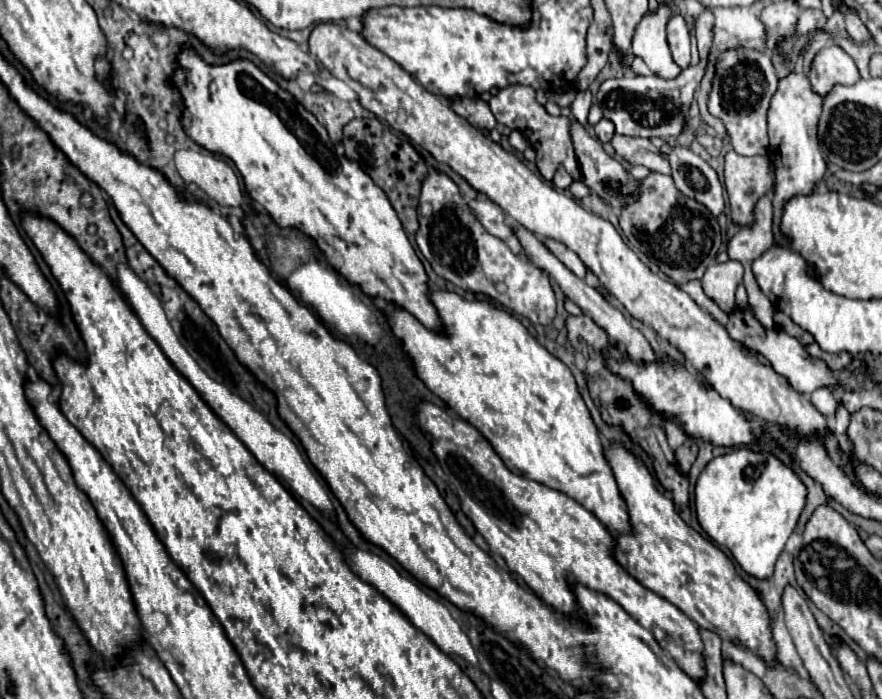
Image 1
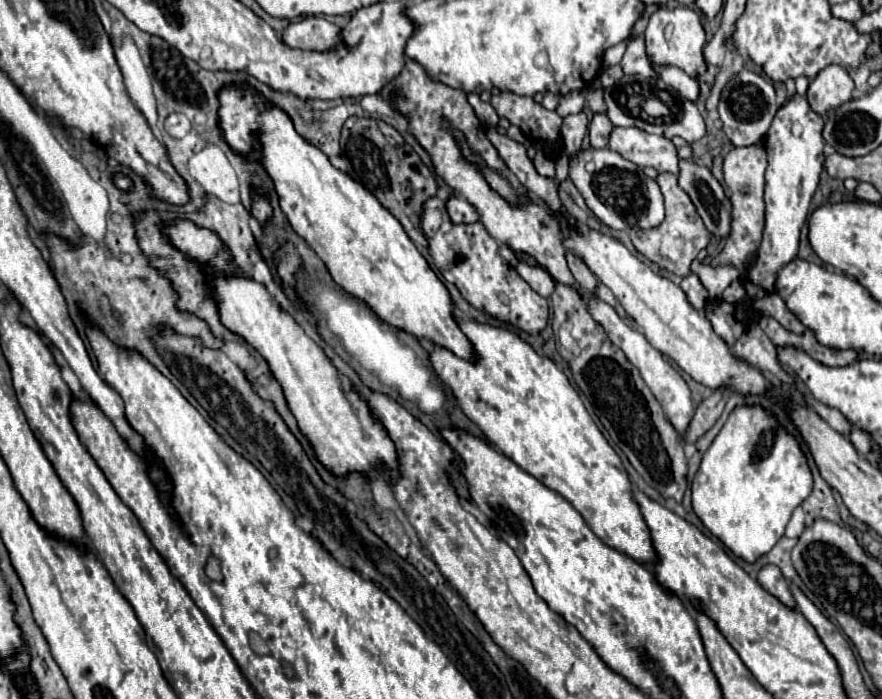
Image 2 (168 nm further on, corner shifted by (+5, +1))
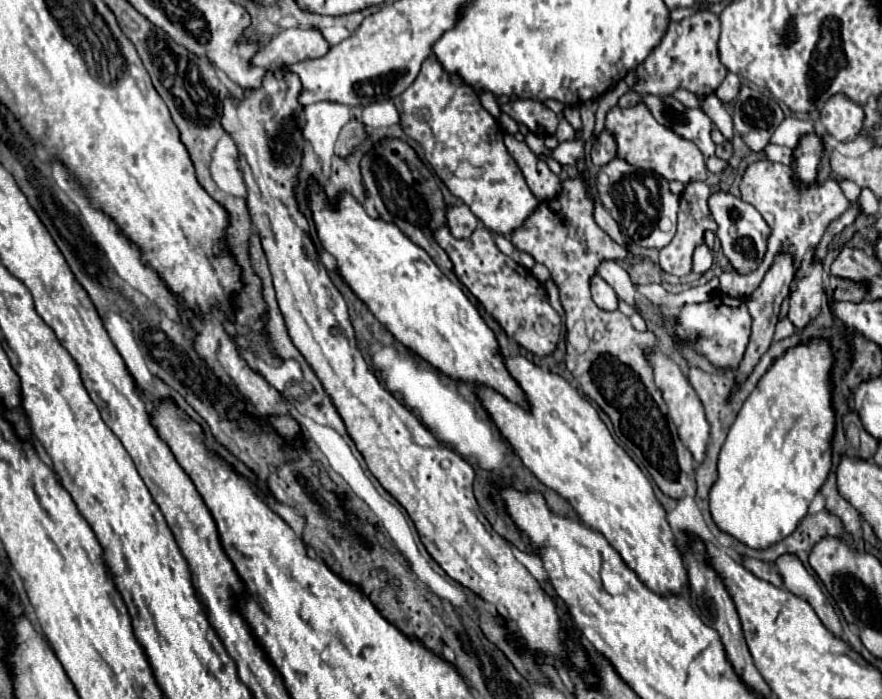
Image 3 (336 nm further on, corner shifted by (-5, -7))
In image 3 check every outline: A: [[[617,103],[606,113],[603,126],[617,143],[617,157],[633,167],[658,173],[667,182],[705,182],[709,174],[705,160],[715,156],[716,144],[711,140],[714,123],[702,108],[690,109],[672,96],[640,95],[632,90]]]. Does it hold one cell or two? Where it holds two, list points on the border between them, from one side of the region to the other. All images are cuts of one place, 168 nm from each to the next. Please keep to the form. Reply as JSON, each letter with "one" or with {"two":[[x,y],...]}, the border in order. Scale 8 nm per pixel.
{"A":{"two":[[617,106],[625,107],[642,103],[659,122],[683,137],[688,138],[705,158]]}}

